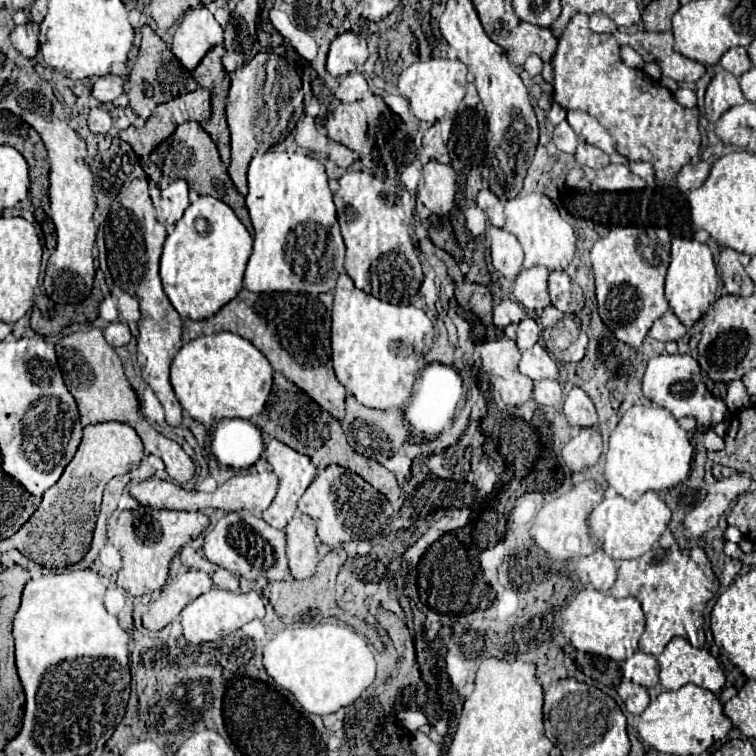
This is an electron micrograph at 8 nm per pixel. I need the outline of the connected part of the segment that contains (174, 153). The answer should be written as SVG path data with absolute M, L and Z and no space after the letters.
M183 122L169 136L169 142L167 140L161 142L151 152L151 160L161 170L167 170L167 152L169 152L169 158L173 162L173 174L177 178L183 178L189 184L189 188L193 188L197 194L207 194L207 196L213 196L217 200L223 200L227 206L233 208L233 212L239 216L239 220L251 232L251 220L249 220L249 212L247 212L247 206L245 206L245 198L235 190L235 186L233 186L233 182L231 182L231 178L227 174L227 166L219 160L215 142L209 138L209 134L197 122Z

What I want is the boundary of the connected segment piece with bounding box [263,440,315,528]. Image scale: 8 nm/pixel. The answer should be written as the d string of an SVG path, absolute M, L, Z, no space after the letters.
M271 440L269 446L265 448L265 454L267 454L267 462L271 464L273 472L279 478L279 492L277 492L273 504L263 512L263 520L273 528L285 528L297 510L297 500L303 496L307 486L315 480L315 466L309 456L303 456L303 454L291 450L289 446L285 446L279 440Z

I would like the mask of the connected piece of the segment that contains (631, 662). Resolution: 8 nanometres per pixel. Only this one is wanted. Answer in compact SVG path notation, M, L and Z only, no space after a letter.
M637 650L621 664L621 674L639 686L653 688L659 682L659 662L655 656Z

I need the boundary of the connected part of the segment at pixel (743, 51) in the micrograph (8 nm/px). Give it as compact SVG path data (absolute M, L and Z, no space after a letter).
M737 46L737 48L731 48L729 52L725 52L719 64L725 70L729 70L733 76L737 76L737 78L751 68L751 60L747 56L747 48L743 48L743 46Z

